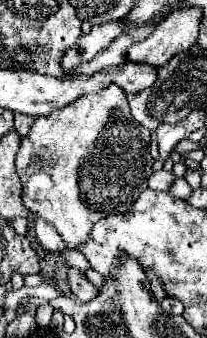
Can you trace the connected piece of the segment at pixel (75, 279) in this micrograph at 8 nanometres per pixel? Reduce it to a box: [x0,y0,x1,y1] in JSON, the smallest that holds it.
[69,268,99,302]

